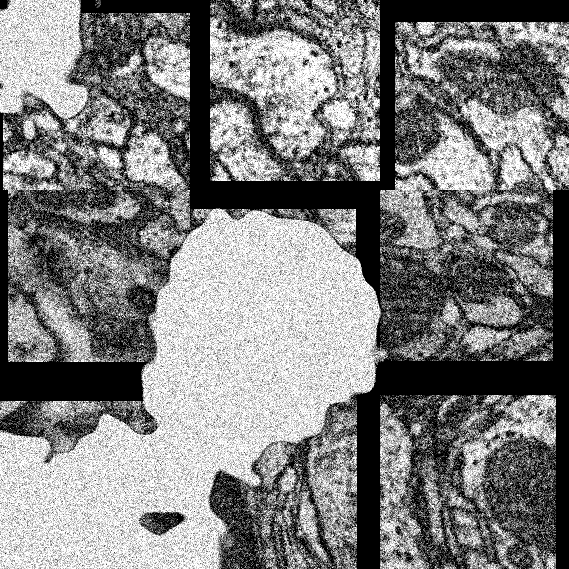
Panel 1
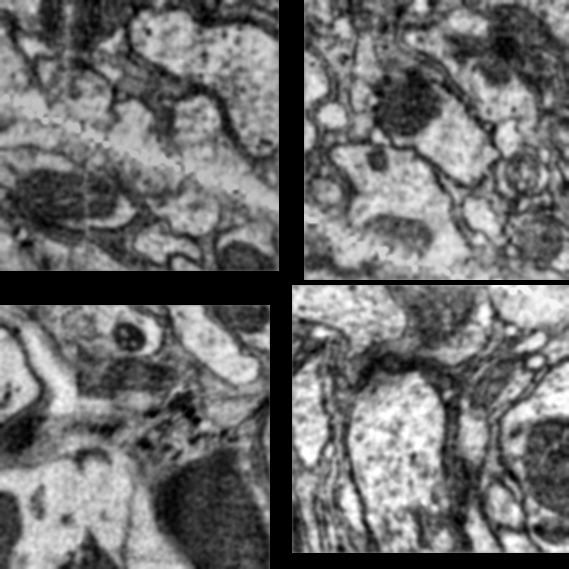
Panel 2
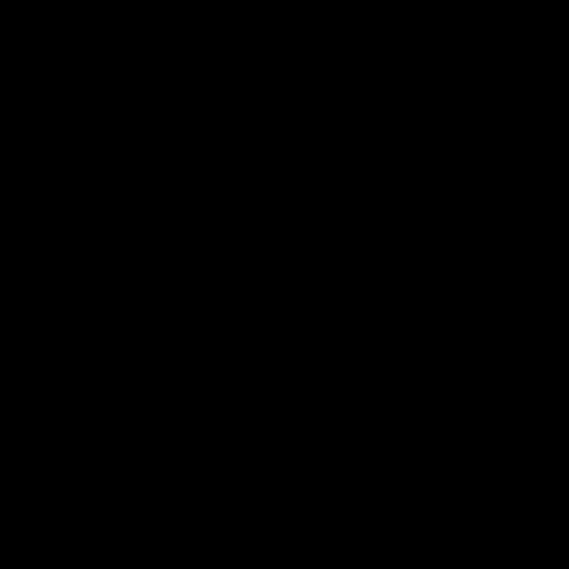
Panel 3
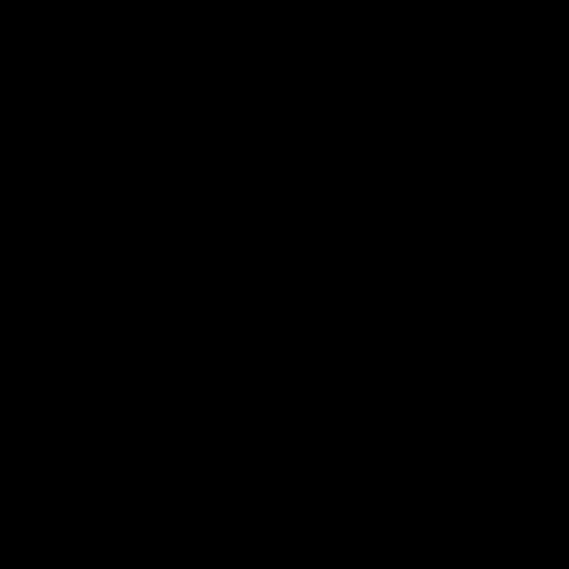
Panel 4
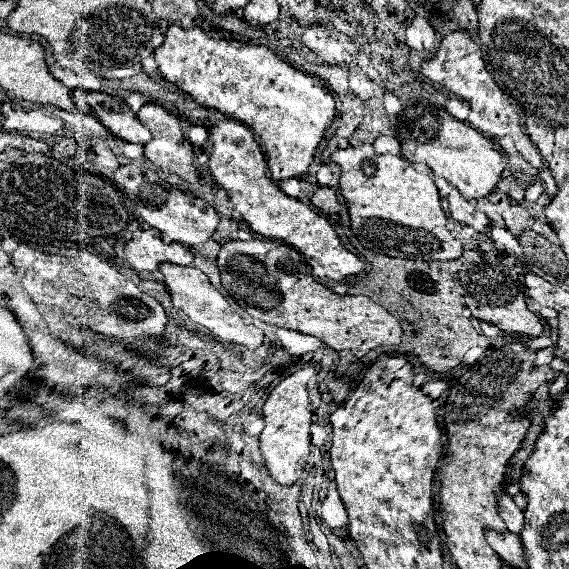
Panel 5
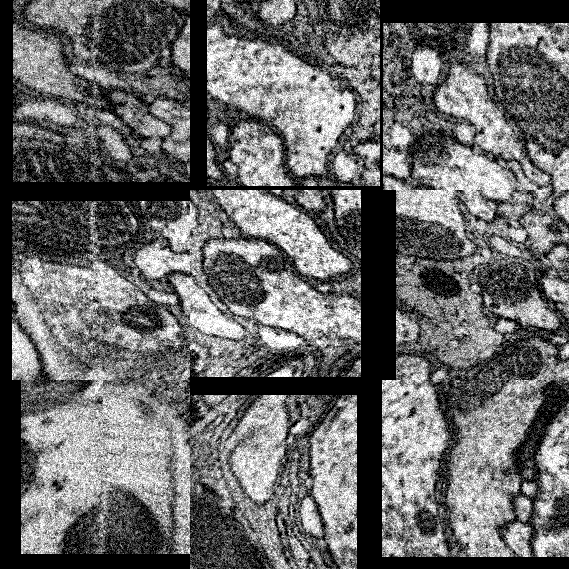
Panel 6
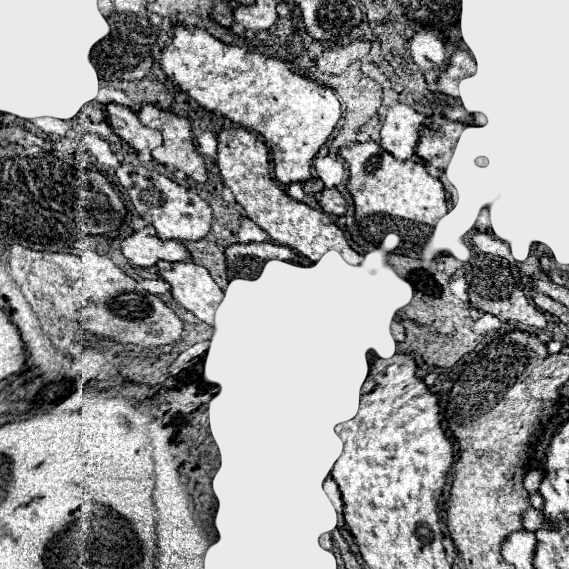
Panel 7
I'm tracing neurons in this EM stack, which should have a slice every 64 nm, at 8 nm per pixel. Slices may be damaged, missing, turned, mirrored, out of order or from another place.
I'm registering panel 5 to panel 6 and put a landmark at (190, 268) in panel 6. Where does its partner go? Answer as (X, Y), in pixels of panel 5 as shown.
(208, 271)

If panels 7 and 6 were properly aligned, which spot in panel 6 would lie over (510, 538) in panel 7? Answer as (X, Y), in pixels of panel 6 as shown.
(512, 525)

